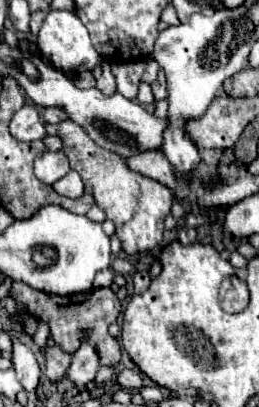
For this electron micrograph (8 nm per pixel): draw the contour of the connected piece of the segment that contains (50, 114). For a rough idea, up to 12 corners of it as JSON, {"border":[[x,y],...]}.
{"border":[[47,107],[43,119],[47,123],[61,123],[69,119],[65,109]]}

